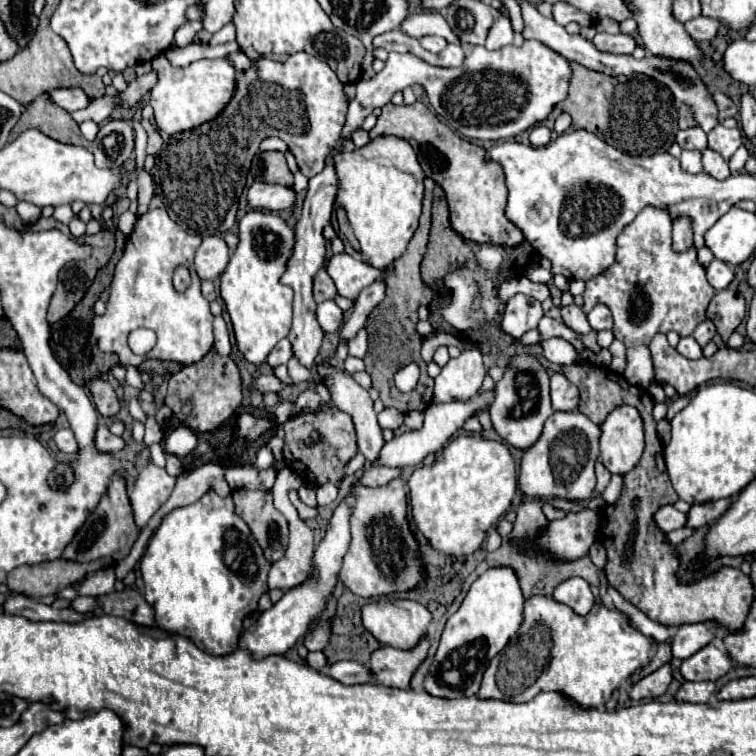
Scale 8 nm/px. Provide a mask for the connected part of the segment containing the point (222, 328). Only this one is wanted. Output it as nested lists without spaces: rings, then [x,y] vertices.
[[[221,316],[215,318],[213,322],[213,330],[215,330],[215,344],[213,348],[221,354],[221,356],[229,356],[231,354],[231,342],[229,342],[229,330],[227,324]]]

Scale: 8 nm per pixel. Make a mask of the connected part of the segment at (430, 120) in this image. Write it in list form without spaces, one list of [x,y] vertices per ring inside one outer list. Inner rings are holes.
[[[415,102],[411,106],[385,104],[369,136],[371,138],[397,136],[411,142],[425,176],[443,188],[449,204],[451,228],[463,240],[477,244],[499,244],[499,246],[519,246],[523,242],[521,230],[515,228],[505,218],[507,186],[501,166],[495,162],[487,162],[485,150],[481,146],[463,140],[449,126],[441,124],[425,104],[421,102]]]

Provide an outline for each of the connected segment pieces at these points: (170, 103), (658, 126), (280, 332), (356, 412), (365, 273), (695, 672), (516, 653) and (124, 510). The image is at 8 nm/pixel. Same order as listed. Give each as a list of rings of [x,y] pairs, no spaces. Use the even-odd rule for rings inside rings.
[[[161,54],[151,66],[157,72],[157,84],[149,92],[149,104],[155,110],[159,130],[169,136],[197,128],[207,120],[215,120],[227,106],[227,100],[235,94],[235,70],[227,60],[197,60],[187,68],[173,68]]]
[[[573,62],[571,68],[573,78],[569,86],[569,96],[561,104],[557,104],[555,112],[567,112],[573,118],[575,130],[581,128],[597,134],[609,146],[619,148],[631,156],[665,152],[671,148],[677,134],[677,110],[673,94],[667,86],[643,76],[641,82],[635,78],[611,78],[607,74],[583,68],[577,62]],[[615,90],[623,90],[627,94],[615,96]],[[637,92],[641,96],[637,96]]]
[[[249,210],[239,222],[239,246],[221,274],[221,298],[225,300],[237,348],[247,362],[261,366],[279,340],[291,330],[293,290],[279,282],[293,250],[293,228],[273,212]]]
[[[323,360],[323,362],[317,364],[317,374],[321,376],[321,382],[331,392],[333,406],[353,418],[353,424],[355,424],[355,430],[357,430],[357,446],[359,446],[359,452],[363,452],[367,460],[375,460],[377,454],[379,454],[379,450],[381,450],[381,446],[385,444],[385,440],[381,436],[381,426],[377,424],[377,414],[373,410],[373,400],[369,398],[369,392],[365,388],[361,388],[351,378],[351,374],[347,374],[345,370],[341,370],[337,366],[329,366],[327,360]]]
[[[345,252],[331,256],[331,260],[327,262],[327,274],[333,278],[337,292],[351,300],[355,300],[363,288],[385,276],[383,270],[359,262]]]
[[[707,644],[699,652],[695,652],[691,658],[683,660],[681,674],[685,680],[719,680],[725,676],[733,666],[733,660],[729,654],[721,652],[713,644]]]
[[[533,596],[525,600],[525,620],[517,636],[491,660],[485,670],[479,698],[483,700],[503,700],[503,702],[529,702],[539,692],[559,692],[567,700],[575,702],[579,708],[603,708],[613,690],[629,678],[635,670],[649,662],[649,650],[653,640],[641,634],[625,614],[609,612],[603,604],[595,604],[587,616],[577,616],[565,604],[555,602],[547,596]]]
[[[113,476],[109,492],[101,498],[97,510],[91,512],[91,516],[81,526],[77,536],[65,548],[63,558],[71,560],[71,562],[91,562],[91,560],[109,556],[115,562],[119,562],[129,554],[129,550],[131,550],[133,542],[137,540],[137,536],[139,536],[139,530],[137,530],[137,526],[133,522],[133,510],[131,510],[131,502],[127,498],[125,482],[123,482],[121,476]]]

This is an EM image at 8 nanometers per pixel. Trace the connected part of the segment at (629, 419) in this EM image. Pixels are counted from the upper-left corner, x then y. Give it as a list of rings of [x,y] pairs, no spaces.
[[[617,406],[601,424],[601,462],[611,474],[625,476],[645,448],[643,422],[633,406]]]

